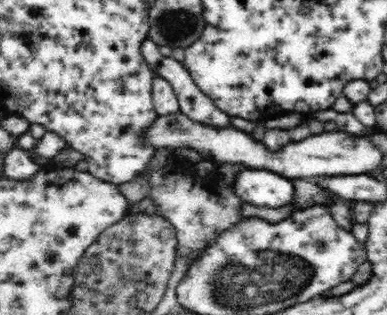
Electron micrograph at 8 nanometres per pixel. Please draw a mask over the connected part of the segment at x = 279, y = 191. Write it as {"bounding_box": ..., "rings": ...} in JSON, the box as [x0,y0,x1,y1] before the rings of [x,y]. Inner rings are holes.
{"bounding_box":[233,169,294,208],"rings":[[[260,169],[241,170],[233,180],[233,187],[242,202],[266,208],[284,206],[294,194],[290,180]]]}

